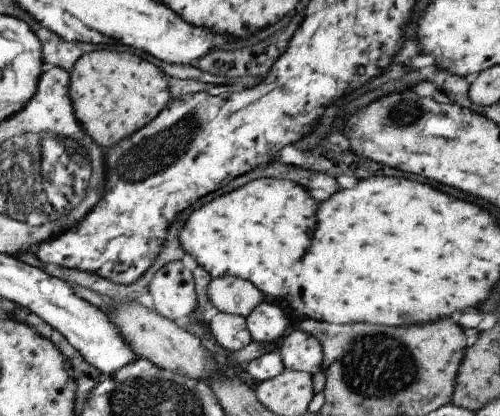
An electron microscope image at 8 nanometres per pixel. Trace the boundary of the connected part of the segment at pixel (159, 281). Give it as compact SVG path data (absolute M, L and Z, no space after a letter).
M180 260L158 268L147 290L151 295L153 309L167 320L190 317L197 308L192 272Z

